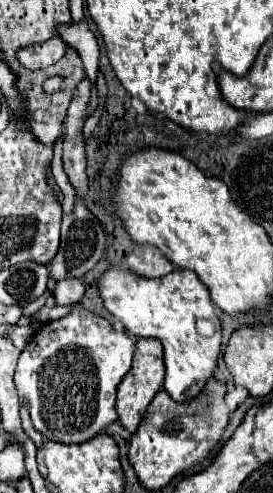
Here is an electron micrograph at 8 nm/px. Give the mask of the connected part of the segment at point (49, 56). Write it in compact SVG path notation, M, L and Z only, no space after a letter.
M50 38L42 44L32 44L32 46L24 46L16 52L18 62L28 68L28 70L38 70L44 66L50 66L52 62L56 62L60 56L64 56L66 52L66 44L60 38Z

